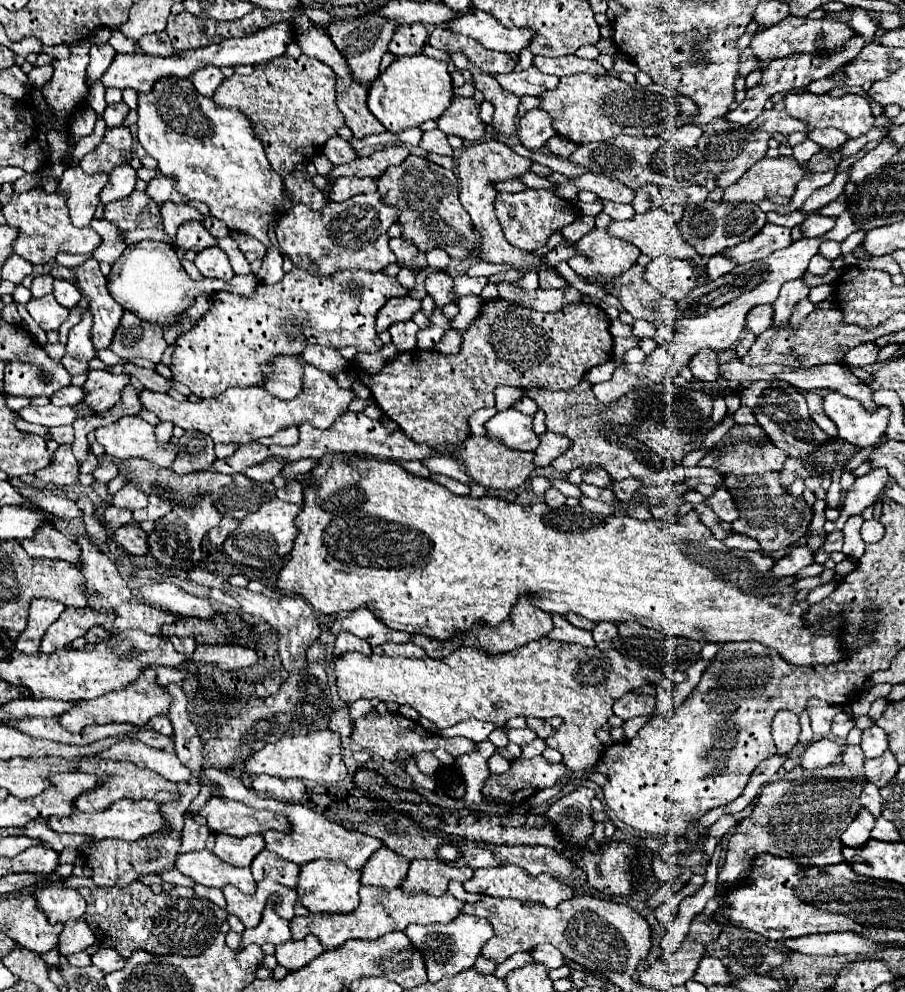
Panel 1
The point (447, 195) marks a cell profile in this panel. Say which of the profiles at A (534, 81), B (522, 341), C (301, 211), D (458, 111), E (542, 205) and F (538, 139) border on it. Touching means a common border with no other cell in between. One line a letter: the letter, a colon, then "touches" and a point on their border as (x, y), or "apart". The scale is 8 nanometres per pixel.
A: apart
B: apart
C: touches (390, 203)
D: apart
E: apart
F: apart

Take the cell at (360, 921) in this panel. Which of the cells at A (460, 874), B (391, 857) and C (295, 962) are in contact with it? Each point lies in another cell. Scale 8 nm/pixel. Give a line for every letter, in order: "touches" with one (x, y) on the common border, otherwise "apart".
A: touches (422, 891)
B: touches (382, 885)
C: touches (315, 936)

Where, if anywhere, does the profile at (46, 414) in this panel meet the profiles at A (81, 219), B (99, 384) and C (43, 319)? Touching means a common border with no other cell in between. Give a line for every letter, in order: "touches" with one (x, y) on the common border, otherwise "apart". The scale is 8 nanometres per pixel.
A: apart
B: touches (88, 406)
C: apart

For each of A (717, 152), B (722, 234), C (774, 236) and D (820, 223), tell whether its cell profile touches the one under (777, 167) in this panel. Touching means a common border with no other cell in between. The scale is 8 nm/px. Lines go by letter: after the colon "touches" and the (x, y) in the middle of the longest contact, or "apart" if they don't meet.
A: touches (746, 170)
B: touches (739, 202)
C: apart
D: apart

